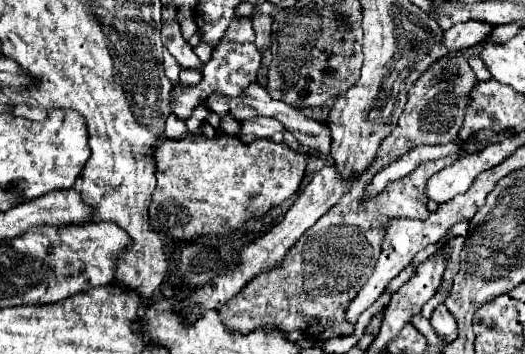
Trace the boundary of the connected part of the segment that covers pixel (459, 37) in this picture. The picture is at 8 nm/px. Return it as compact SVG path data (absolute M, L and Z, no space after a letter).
M471 19L471 21L465 21L465 23L453 25L449 31L445 31L443 43L451 51L467 49L467 47L473 47L473 45L481 43L487 35L491 35L491 31L493 31L493 25Z

